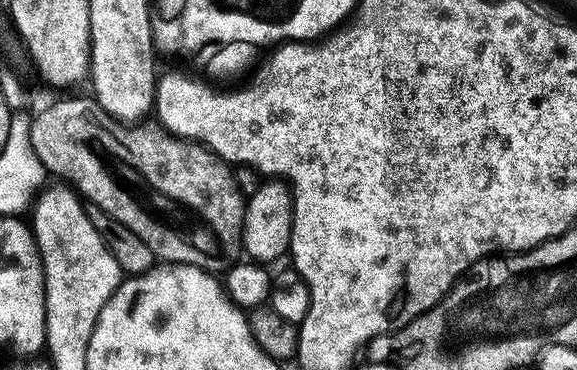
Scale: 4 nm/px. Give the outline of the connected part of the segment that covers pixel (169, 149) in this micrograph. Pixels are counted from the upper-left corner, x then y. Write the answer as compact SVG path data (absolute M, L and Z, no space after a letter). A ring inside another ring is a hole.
M138 120L133 124L114 124L110 134L126 149L142 178L154 190L167 194L174 202L191 206L214 229L227 255L242 250L242 221L246 216L244 193L234 179L231 163L206 149L201 142L177 138L157 120Z

